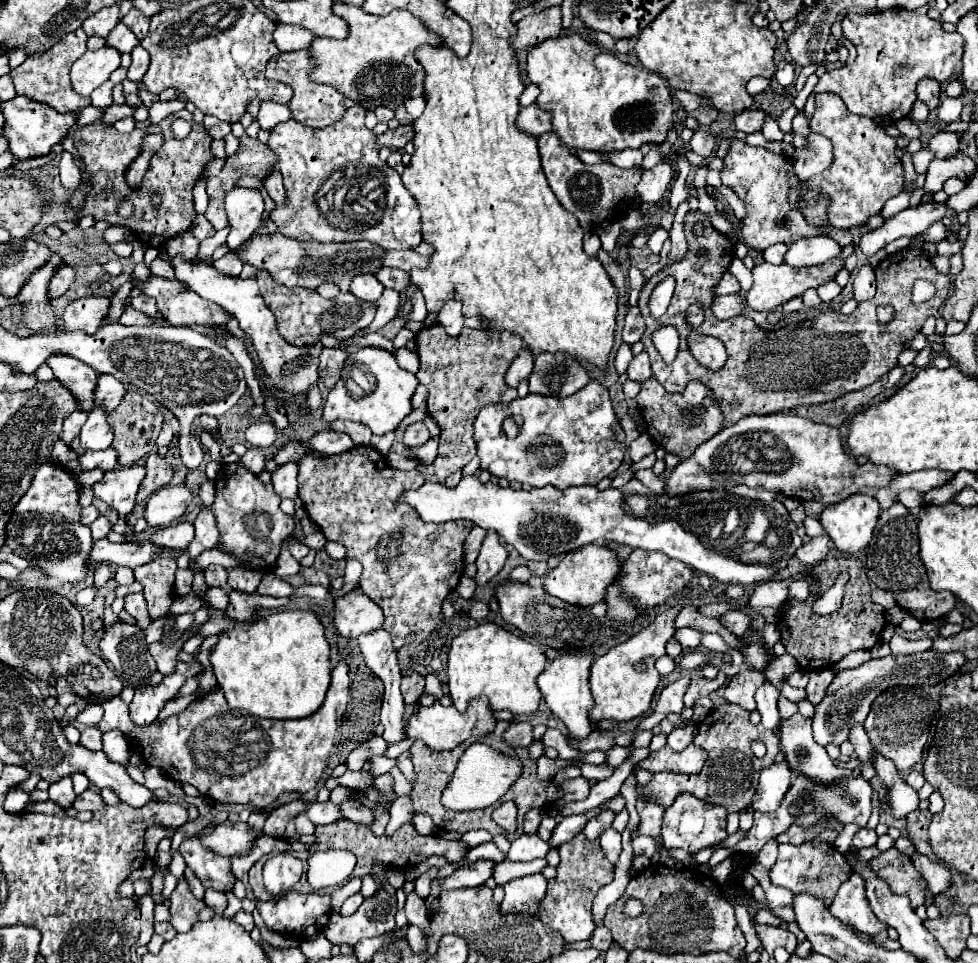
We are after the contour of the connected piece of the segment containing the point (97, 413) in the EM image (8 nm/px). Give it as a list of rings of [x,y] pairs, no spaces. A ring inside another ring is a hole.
[[[100,406],[88,414],[86,424],[80,432],[80,444],[86,450],[106,450],[114,440],[112,426],[108,422],[108,412]]]

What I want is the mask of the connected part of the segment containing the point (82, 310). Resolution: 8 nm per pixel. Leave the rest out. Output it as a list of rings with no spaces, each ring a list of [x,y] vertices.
[[[88,296],[74,300],[62,314],[64,330],[82,330],[86,334],[96,334],[108,318],[108,310],[110,300],[104,296]]]

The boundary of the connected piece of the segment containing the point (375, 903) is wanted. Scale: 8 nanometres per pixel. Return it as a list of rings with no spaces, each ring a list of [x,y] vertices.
[[[378,890],[372,898],[366,898],[352,916],[340,916],[338,912],[332,912],[324,928],[324,936],[338,946],[354,946],[362,938],[374,938],[392,932],[396,928],[394,916],[396,898],[392,898],[386,890]]]

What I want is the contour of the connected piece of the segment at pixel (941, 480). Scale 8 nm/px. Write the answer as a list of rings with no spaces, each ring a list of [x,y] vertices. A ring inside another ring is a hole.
[[[920,470],[920,472],[912,472],[912,474],[902,474],[900,480],[896,480],[896,484],[890,488],[894,494],[898,494],[900,490],[906,488],[916,488],[918,492],[926,494],[936,486],[944,486],[954,478],[954,472],[942,472],[942,470]]]

